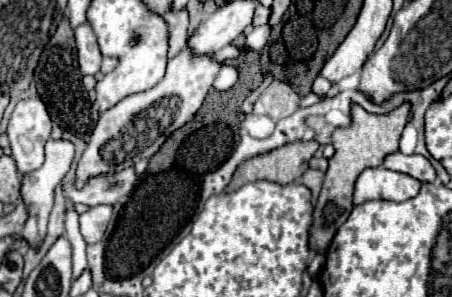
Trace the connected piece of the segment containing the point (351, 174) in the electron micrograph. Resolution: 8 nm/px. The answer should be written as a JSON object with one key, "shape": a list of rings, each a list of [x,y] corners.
{"shape":[[[352,103],[352,123],[348,127],[338,127],[332,133],[332,145],[334,145],[336,153],[328,161],[330,165],[328,165],[328,171],[326,171],[322,193],[320,193],[318,205],[314,209],[314,223],[312,223],[312,231],[310,231],[310,247],[318,249],[318,251],[326,251],[330,247],[334,233],[348,219],[348,215],[352,211],[354,181],[358,179],[358,175],[364,169],[382,165],[382,159],[388,153],[398,151],[398,141],[400,141],[400,135],[404,131],[406,123],[408,123],[408,117],[410,117],[410,103],[402,103],[400,107],[396,107],[394,111],[390,111],[386,115],[366,113],[360,105]]]}

